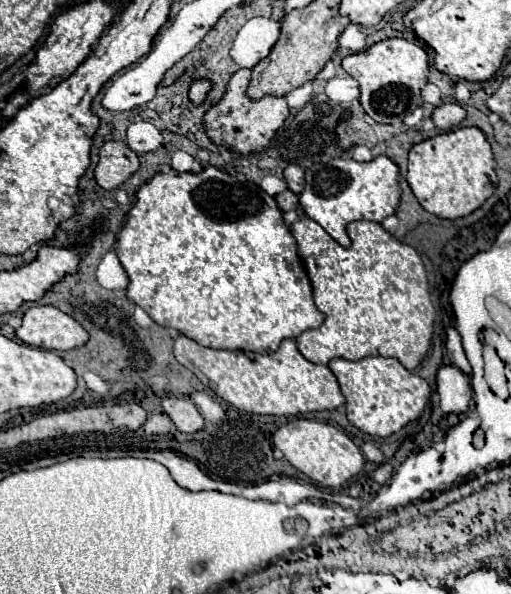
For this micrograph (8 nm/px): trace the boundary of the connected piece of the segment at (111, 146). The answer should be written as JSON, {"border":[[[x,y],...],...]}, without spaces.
{"border":[[[106,141],[100,149],[100,161],[94,169],[94,179],[102,189],[116,189],[138,167],[138,155],[124,141]]]}

